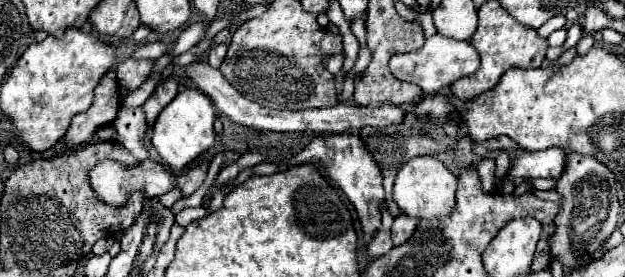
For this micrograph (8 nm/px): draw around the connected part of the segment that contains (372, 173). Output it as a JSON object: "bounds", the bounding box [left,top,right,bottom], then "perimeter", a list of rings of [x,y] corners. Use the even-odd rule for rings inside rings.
{"bounds":[307,134,385,242],"perimeter":[[[335,134],[327,140],[315,140],[313,144],[307,146],[309,158],[313,160],[321,160],[325,174],[329,180],[333,180],[349,198],[349,202],[355,206],[361,228],[363,228],[363,236],[365,242],[371,242],[375,232],[381,226],[381,210],[383,210],[383,202],[385,202],[385,190],[383,190],[383,178],[381,178],[381,170],[375,164],[375,160],[371,158],[371,154],[365,150],[363,142],[359,136],[355,134]]]}

